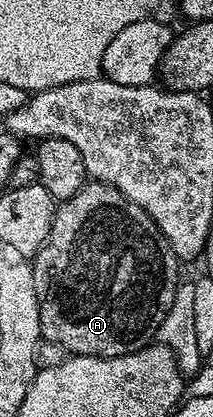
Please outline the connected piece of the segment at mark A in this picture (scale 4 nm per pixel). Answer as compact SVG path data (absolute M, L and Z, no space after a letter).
M86 183L85 187L79 189L74 196L62 200L56 205L51 230L47 234L45 245L37 251L37 255L31 264L33 281L37 283L37 295L41 302L39 314L41 315L42 337L50 344L63 346L66 354L74 356L126 356L132 352L137 352L140 348L146 347L158 335L161 323L165 320L169 307L173 305L173 299L177 297L179 283L177 264L179 265L178 257L173 255L173 251L170 250L168 244L159 243L158 233L144 211L129 203L129 200L120 190L112 188L109 184Z

